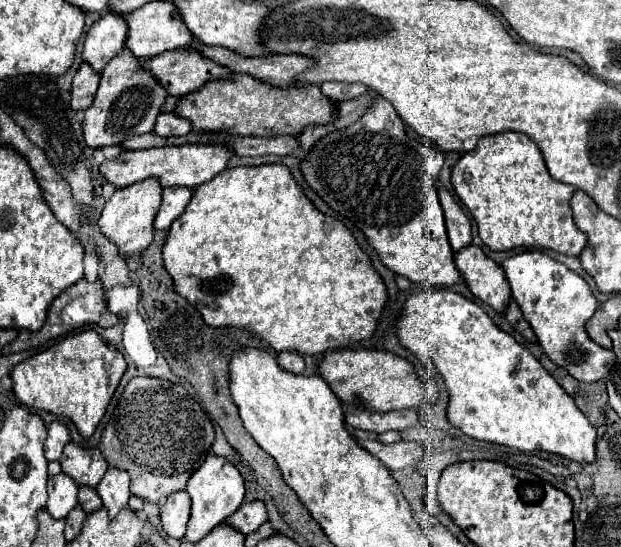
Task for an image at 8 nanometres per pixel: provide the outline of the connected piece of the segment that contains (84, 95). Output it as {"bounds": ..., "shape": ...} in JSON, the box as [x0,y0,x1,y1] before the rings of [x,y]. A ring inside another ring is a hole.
{"bounds":[71,62,99,110],"shape":[[[83,62],[79,72],[73,76],[71,108],[73,110],[85,110],[87,106],[91,106],[95,100],[97,84],[99,84],[99,74],[95,74],[93,68]]]}

